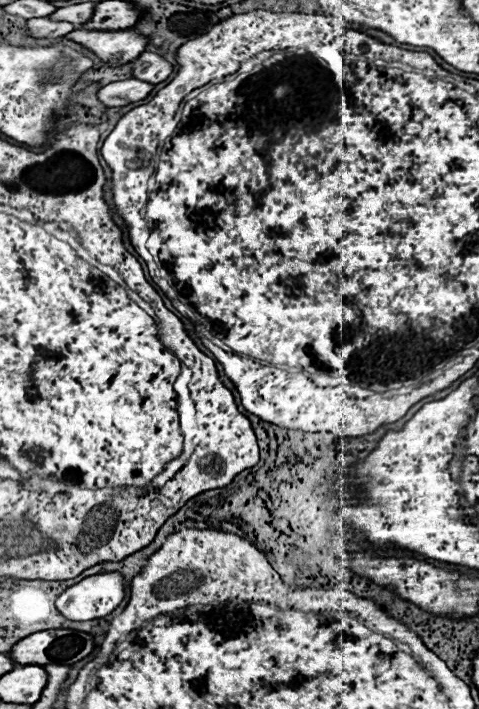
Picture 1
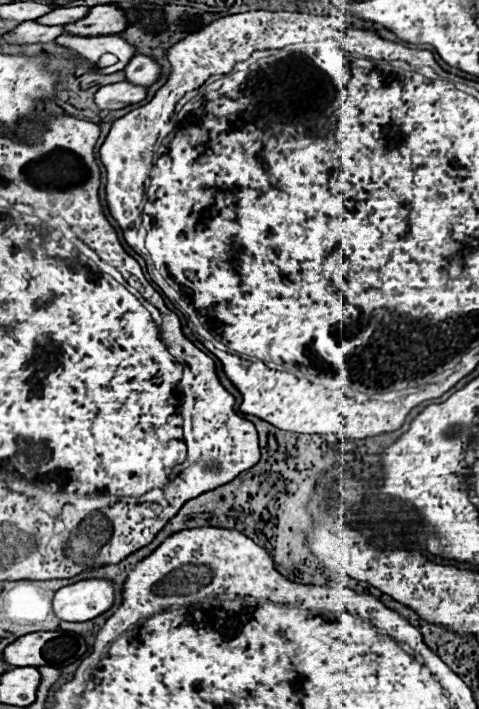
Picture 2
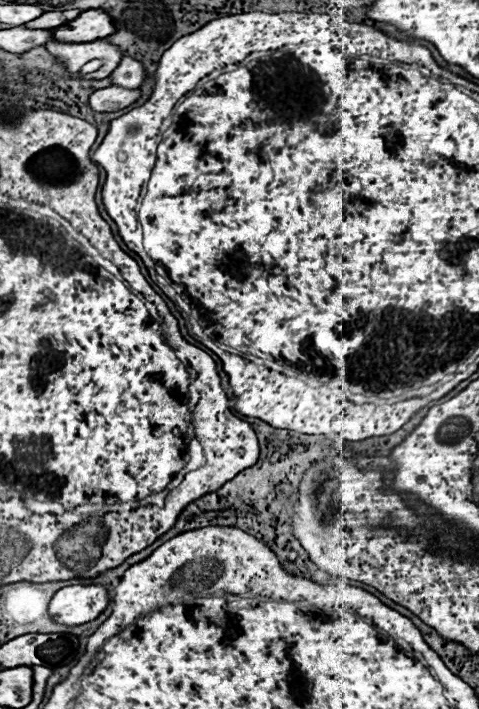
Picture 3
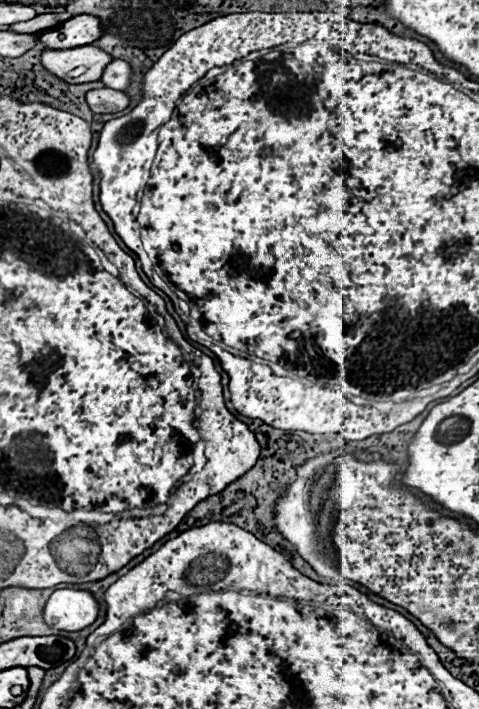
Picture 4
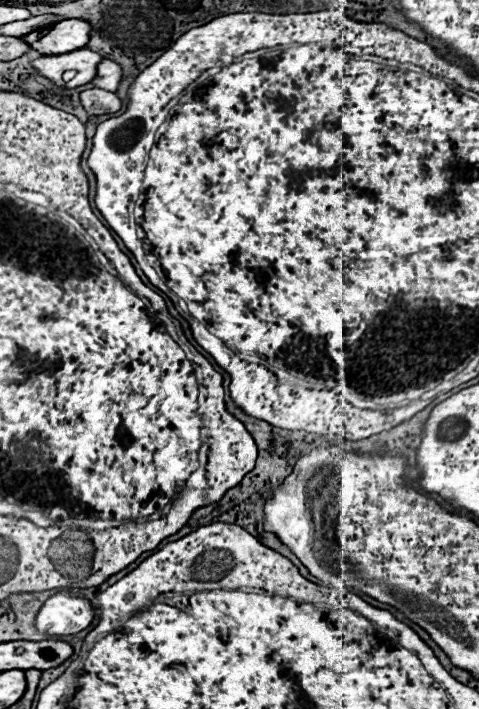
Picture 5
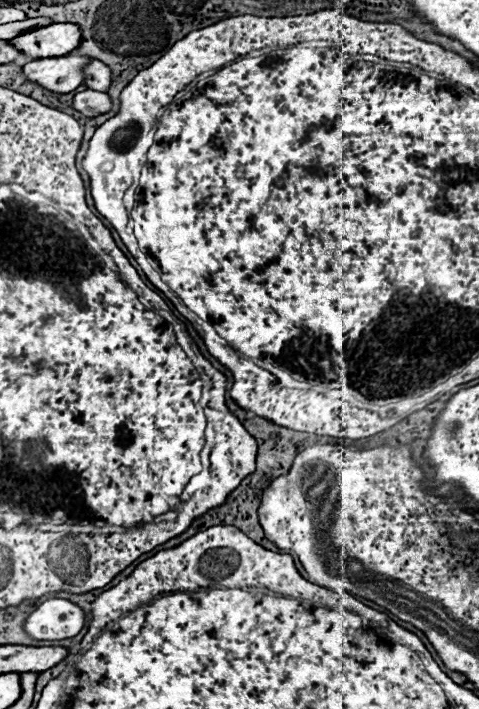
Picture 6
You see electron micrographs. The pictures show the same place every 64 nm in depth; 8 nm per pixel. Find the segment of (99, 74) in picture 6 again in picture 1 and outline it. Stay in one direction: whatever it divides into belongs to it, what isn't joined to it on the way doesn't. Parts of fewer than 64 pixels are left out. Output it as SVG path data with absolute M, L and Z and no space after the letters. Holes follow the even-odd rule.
M144 52L134 60L134 78L144 78L144 82L160 84L174 72L174 66L160 54Z

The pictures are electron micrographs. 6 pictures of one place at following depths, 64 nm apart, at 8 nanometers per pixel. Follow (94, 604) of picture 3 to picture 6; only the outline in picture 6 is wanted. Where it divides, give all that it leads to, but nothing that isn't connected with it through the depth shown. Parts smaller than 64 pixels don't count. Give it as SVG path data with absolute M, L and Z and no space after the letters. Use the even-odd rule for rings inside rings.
M50 598L28 616L24 626L36 640L64 640L76 636L84 624L86 614L78 604L66 598Z

